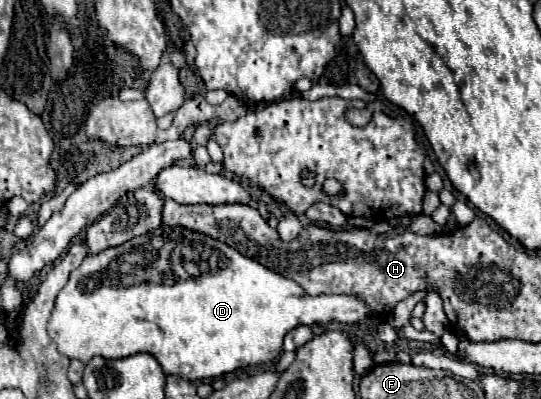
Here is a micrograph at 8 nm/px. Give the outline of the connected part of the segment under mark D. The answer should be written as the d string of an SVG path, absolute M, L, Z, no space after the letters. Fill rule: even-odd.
M154 234L132 238L124 246L108 248L98 256L88 254L80 268L70 274L70 280L56 296L54 310L48 320L48 336L56 342L60 354L86 362L92 356L116 360L138 352L148 352L160 362L166 374L176 374L186 380L202 380L216 378L244 366L276 360L282 352L284 336L298 326L326 326L330 322L348 326L360 322L378 324L378 320L366 312L362 300L354 300L354 296L308 296L298 282L284 278L282 274L258 264L256 260L206 234L194 234L194 246L202 244L222 252L228 260L226 266L218 268L216 262L202 262L198 260L194 248L188 252L182 244L178 244L176 248L182 250L182 264L190 274L190 280L166 282L166 274L158 272L156 268L156 246L152 246L154 262L146 260L148 244L152 244L150 236L154 238ZM184 368L190 368L190 372L184 374Z

